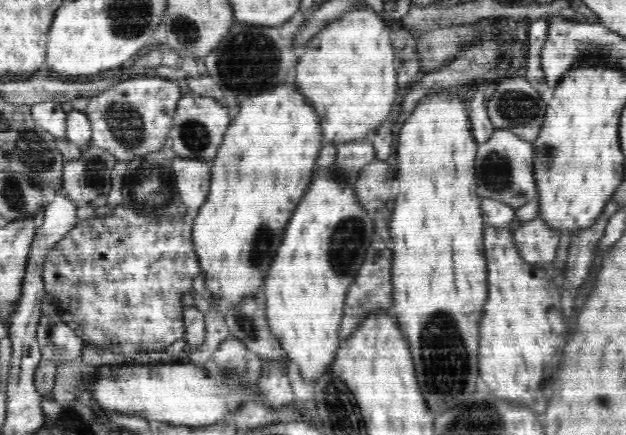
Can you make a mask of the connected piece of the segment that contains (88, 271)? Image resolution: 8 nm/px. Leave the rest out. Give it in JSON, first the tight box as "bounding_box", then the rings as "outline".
{"bounding_box":[41,202,202,360],"outline":[[[122,202],[107,216],[78,219],[72,230],[51,248],[41,264],[46,295],[54,296],[55,314],[83,340],[102,350],[105,360],[121,354],[126,358],[140,351],[158,351],[185,338],[182,296],[191,294],[192,282],[202,274],[194,254],[191,230],[194,221],[184,215],[177,219],[146,219]]]}

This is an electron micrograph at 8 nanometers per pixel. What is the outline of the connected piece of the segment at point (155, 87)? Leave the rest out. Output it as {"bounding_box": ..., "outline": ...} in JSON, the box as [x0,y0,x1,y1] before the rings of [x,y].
{"bounding_box":[84,76,182,164],"outline":[[[136,76],[89,97],[84,112],[92,127],[91,143],[126,164],[134,157],[145,157],[144,154],[160,150],[170,132],[182,95],[182,90],[172,80]]]}

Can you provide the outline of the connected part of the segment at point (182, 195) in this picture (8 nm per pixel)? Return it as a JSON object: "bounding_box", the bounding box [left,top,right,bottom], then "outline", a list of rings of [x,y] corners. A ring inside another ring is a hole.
{"bounding_box":[172,153,211,211],"outline":[[[172,153],[172,169],[176,175],[176,194],[183,208],[199,211],[210,190],[211,162],[190,160]]]}

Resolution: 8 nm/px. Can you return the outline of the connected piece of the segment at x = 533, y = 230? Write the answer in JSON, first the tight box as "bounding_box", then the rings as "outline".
{"bounding_box":[512,217,560,268],"outline":[[[536,217],[526,221],[523,226],[512,231],[514,245],[522,259],[540,268],[546,268],[556,258],[556,250],[560,237],[554,229],[546,225],[546,221]]]}

